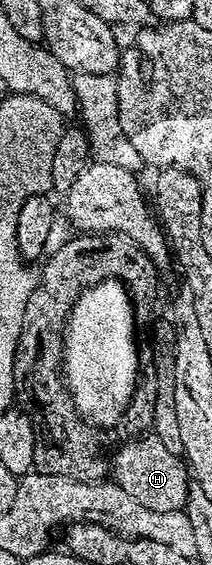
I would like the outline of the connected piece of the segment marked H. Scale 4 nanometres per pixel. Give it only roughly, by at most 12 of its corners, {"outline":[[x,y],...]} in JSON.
{"outline":[[154,435],[110,460],[113,482],[153,513],[183,511],[189,468]]}

